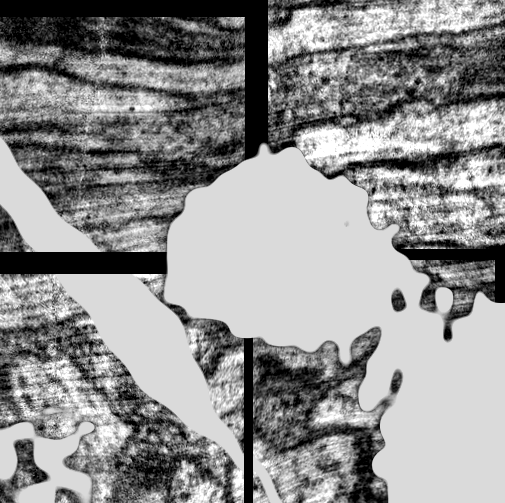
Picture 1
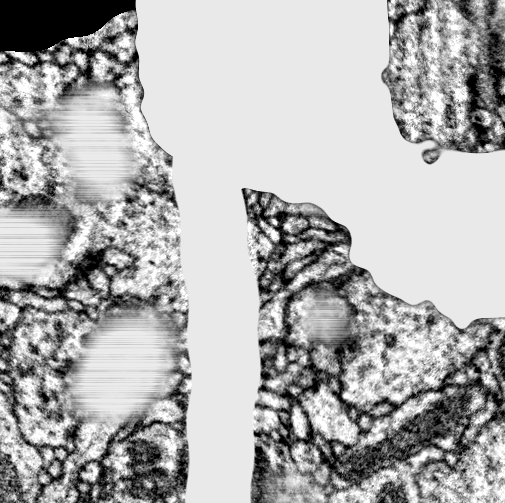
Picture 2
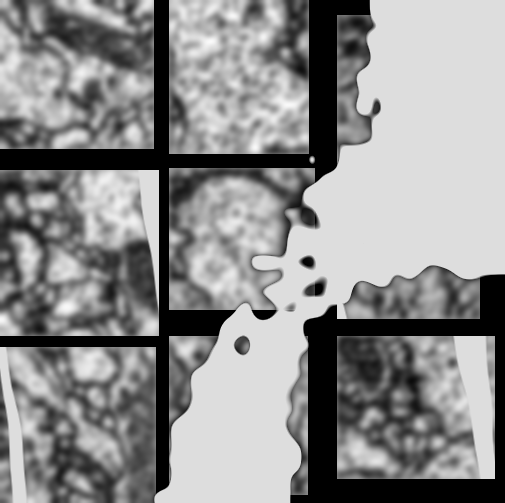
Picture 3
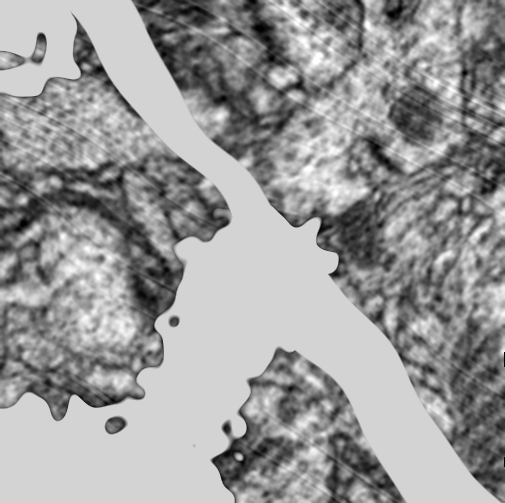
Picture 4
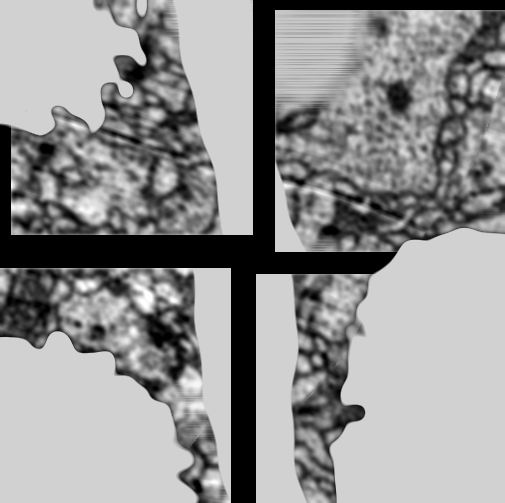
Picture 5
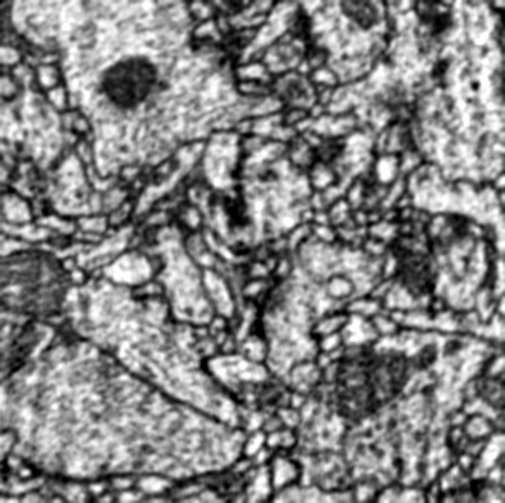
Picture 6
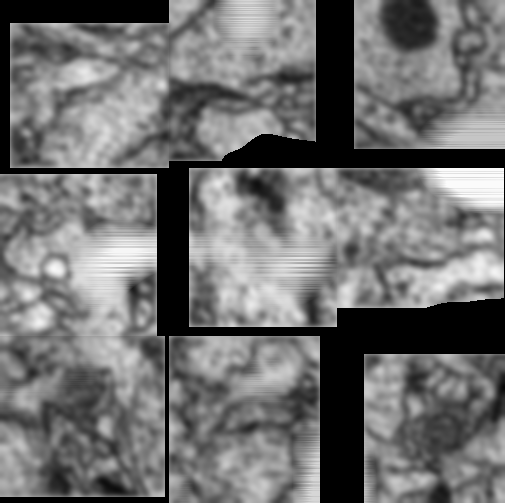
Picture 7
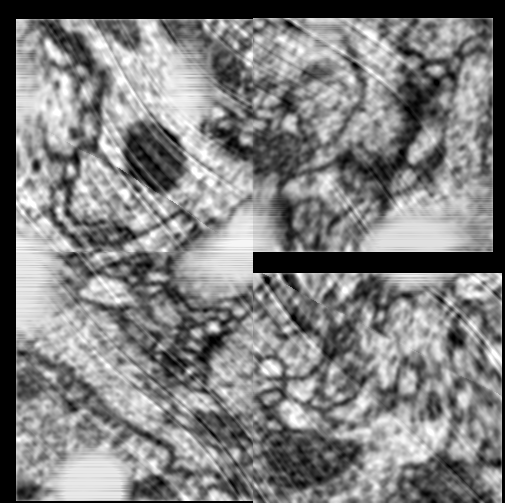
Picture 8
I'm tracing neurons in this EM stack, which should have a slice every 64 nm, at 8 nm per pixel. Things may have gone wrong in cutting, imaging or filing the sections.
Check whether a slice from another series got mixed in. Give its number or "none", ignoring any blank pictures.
1

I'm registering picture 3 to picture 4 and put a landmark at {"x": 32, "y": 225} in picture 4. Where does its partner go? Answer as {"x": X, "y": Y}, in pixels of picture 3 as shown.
{"x": 190, "y": 190}

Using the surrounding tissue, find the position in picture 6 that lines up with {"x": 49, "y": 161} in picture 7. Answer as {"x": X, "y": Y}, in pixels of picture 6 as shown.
{"x": 209, "y": 356}

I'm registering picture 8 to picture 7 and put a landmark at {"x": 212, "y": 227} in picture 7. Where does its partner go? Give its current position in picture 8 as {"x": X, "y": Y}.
{"x": 480, "y": 127}

